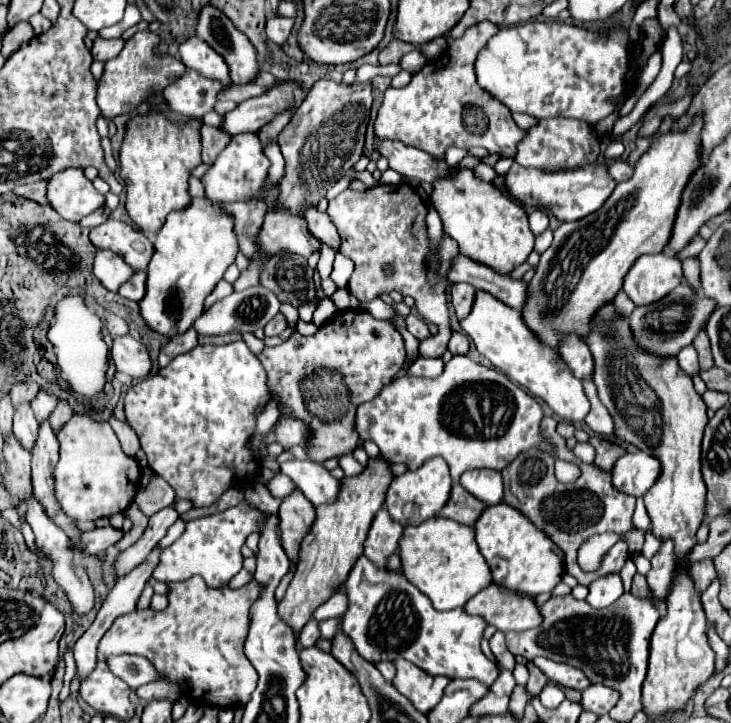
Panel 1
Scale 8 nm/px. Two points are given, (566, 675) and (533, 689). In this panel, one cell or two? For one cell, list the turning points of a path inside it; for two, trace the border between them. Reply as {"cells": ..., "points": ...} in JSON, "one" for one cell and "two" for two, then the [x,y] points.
{"cells":"two","points":[[533,661],[533,664],[547,676],[549,682]]}

